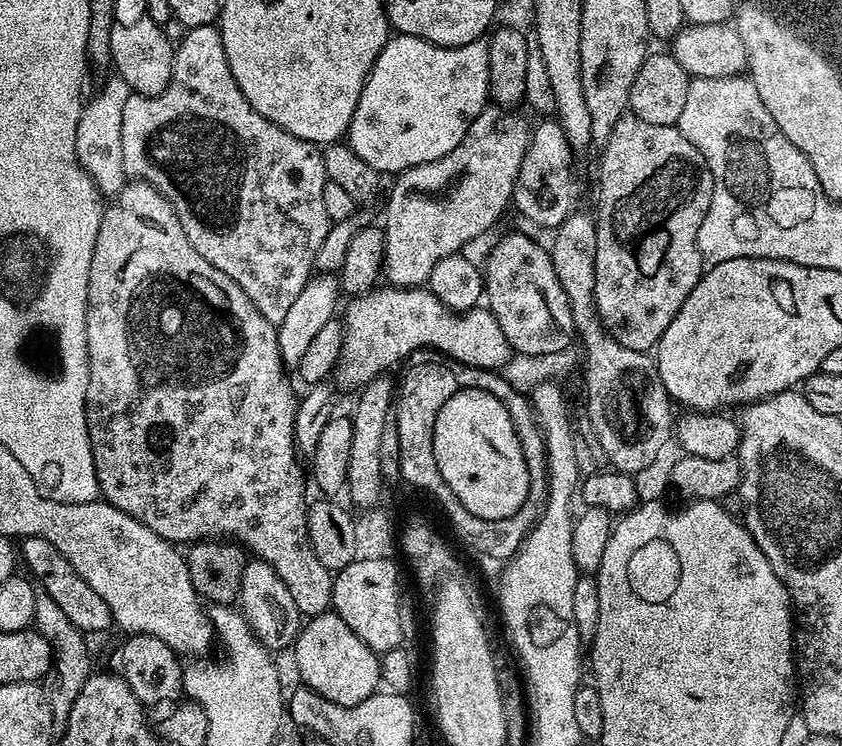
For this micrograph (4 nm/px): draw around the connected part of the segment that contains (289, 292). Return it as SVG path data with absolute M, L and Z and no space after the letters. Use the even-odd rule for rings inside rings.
M216 24L187 29L180 43L175 45L172 57L172 80L166 91L158 96L132 94L129 97L122 113L122 147L122 158L127 175L142 180L146 184L154 185L174 206L194 250L198 250L198 254L202 254L202 258L206 258L206 262L218 266L218 270L222 270L224 274L230 274L230 278L234 278L234 282L238 282L238 286L242 286L242 290L254 302L257 310L270 323L279 326L282 318L286 318L286 314L289 313L290 306L294 306L294 298L298 298L298 294L302 294L302 290L313 275L315 256L318 254L319 247L322 246L323 239L326 238L330 227L330 221L322 203L322 190L328 180L328 175L324 169L324 157L317 145L282 130L282 126L262 118L262 114L258 114L258 110L254 110L254 106L250 106L246 94L242 94L242 90L230 70L230 62L226 58L226 50L222 46L220 29Z

